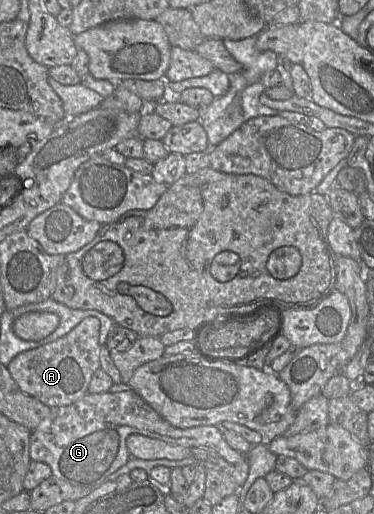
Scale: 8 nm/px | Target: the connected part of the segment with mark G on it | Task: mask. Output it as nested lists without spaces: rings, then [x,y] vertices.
[[[133,389],[113,393],[86,393],[76,402],[53,409],[53,416],[31,431],[30,458],[50,466],[52,475],[74,486],[96,488],[132,457],[126,446],[130,434],[137,433],[172,445],[209,448],[235,465],[246,455],[233,449],[215,425],[179,428],[161,417]]]

